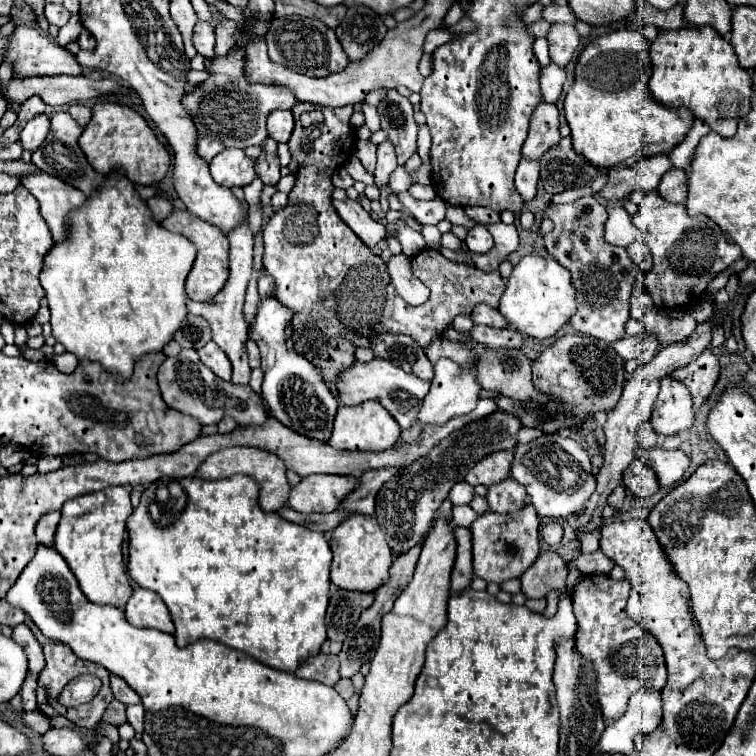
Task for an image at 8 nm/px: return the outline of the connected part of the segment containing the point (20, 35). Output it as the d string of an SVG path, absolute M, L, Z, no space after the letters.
M16 26L12 32L6 60L14 62L14 76L78 76L84 72L74 54L28 26Z

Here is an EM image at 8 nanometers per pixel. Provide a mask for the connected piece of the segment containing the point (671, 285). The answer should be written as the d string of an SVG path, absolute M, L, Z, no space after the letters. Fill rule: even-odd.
M656 190L646 192L644 202L634 216L638 226L638 238L650 246L654 266L644 276L646 292L658 308L676 308L692 306L698 296L706 290L708 282L726 270L732 262L742 258L738 244L732 244L724 238L720 226L706 216L690 216L682 204L672 204L658 196Z

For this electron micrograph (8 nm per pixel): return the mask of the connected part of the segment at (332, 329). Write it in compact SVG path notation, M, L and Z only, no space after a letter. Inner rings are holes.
M302 102L292 108L296 128L288 140L288 148L292 158L300 162L300 168L296 172L296 184L288 194L290 204L274 214L262 228L264 270L276 280L276 298L294 310L294 348L318 364L328 388L336 394L336 376L350 368L350 364L356 360L354 344L346 340L346 332L352 330L366 338L382 332L406 334L424 348L424 344L430 344L434 336L440 336L458 314L470 316L476 304L484 302L492 308L498 308L500 296L506 290L506 282L498 270L486 274L476 266L450 262L434 248L424 248L412 258L412 262L416 278L430 288L430 300L416 308L406 304L396 294L384 260L376 256L342 222L332 204L334 186L330 176L338 162L348 160L354 150L356 134L350 128L352 106L330 108L314 104L314 108L322 110L326 120L320 124L320 136L312 142L312 152L300 150L306 130L298 124L300 114L310 112L312 104Z

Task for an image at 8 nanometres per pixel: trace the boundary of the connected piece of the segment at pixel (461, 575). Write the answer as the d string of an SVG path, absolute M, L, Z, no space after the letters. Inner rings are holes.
M456 528L456 564L452 570L452 594L460 594L470 588L470 582L474 578L472 572L472 534L466 528Z

